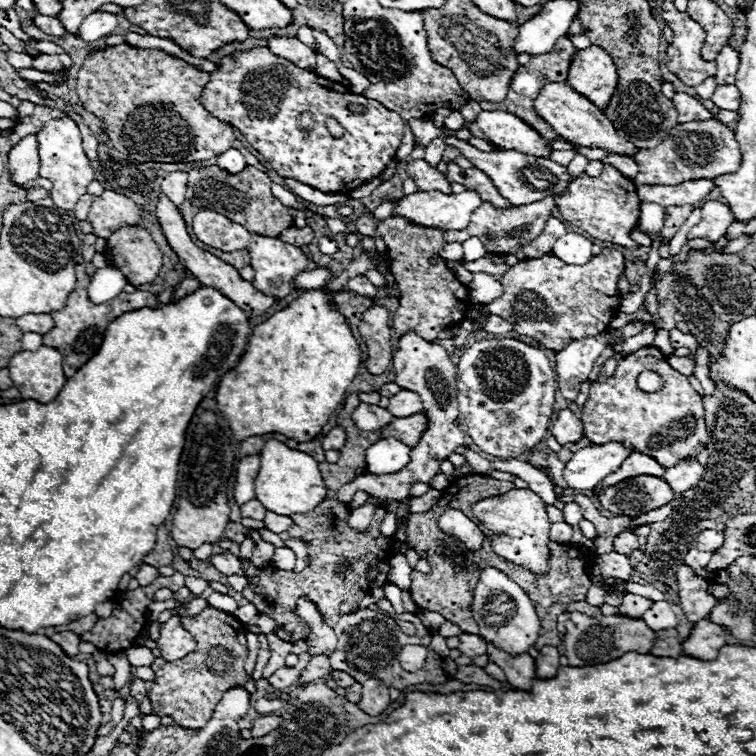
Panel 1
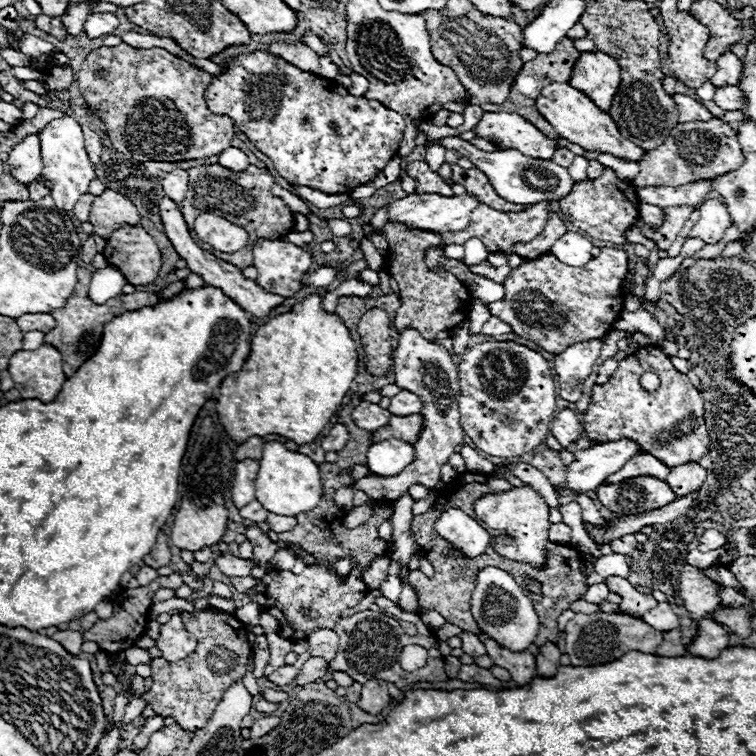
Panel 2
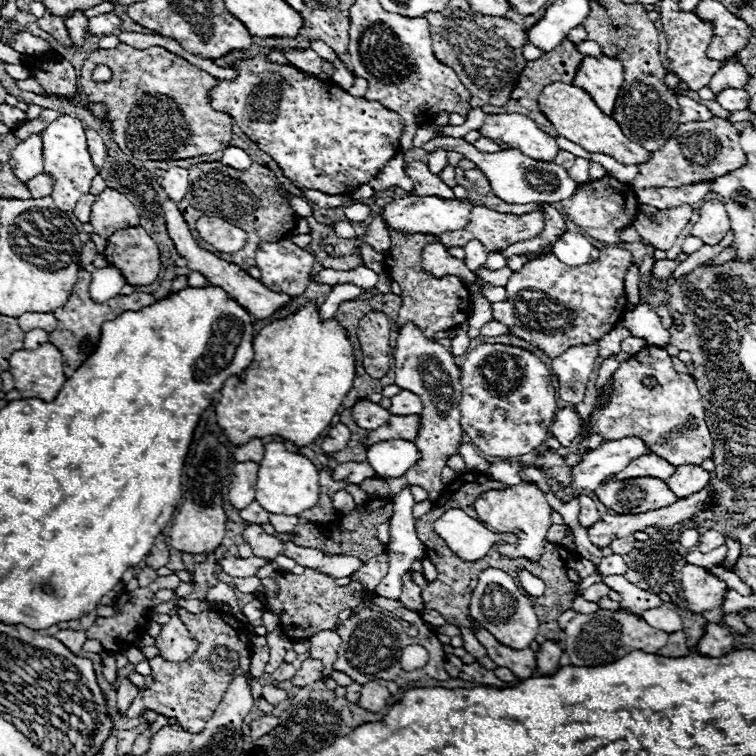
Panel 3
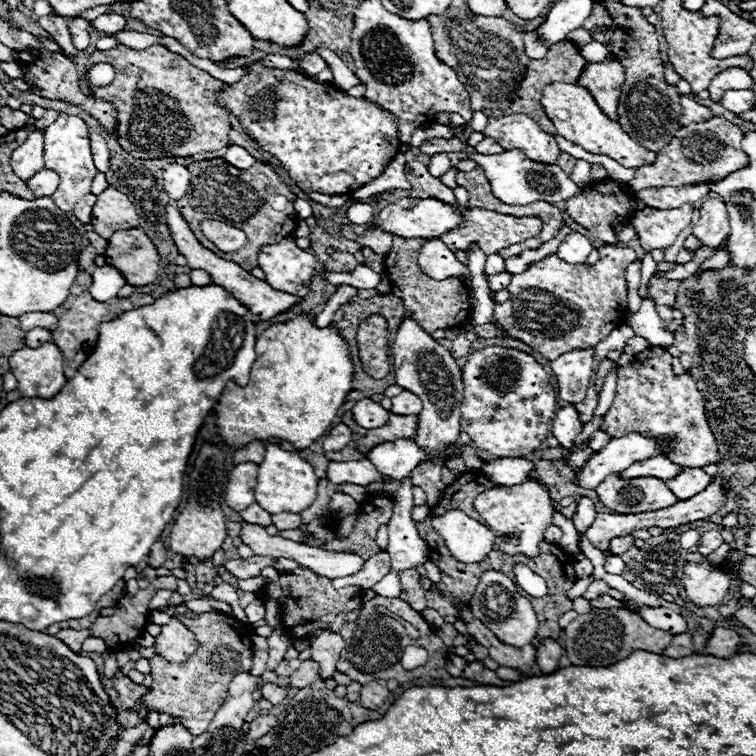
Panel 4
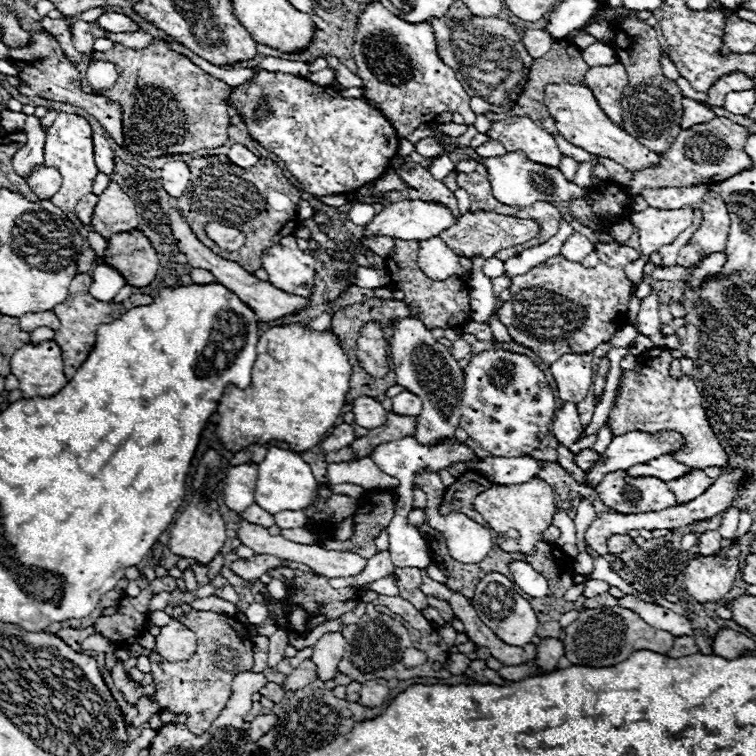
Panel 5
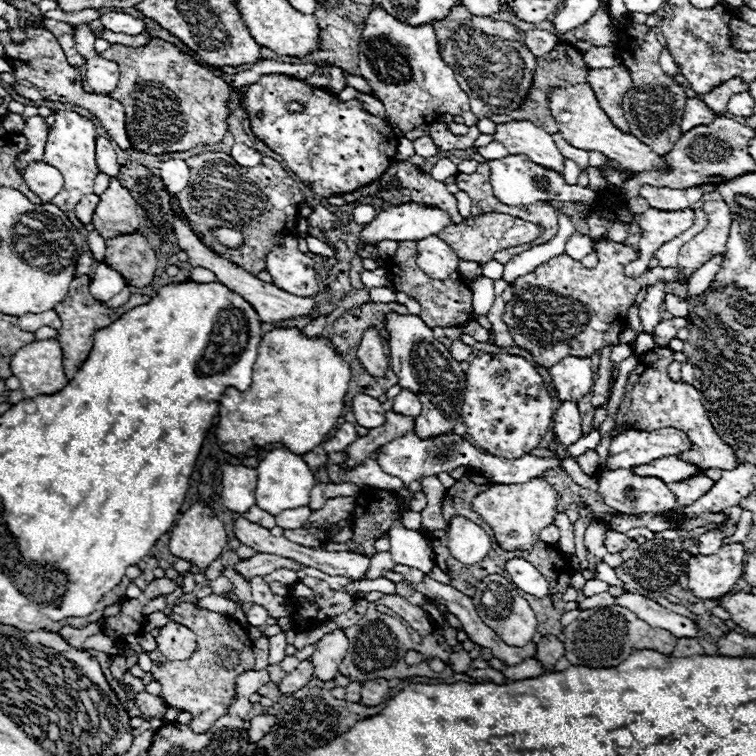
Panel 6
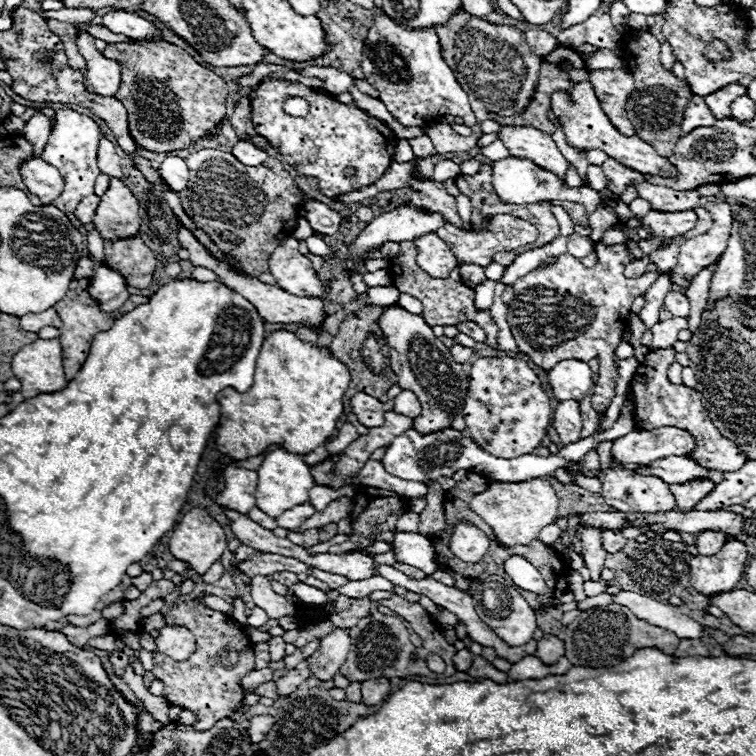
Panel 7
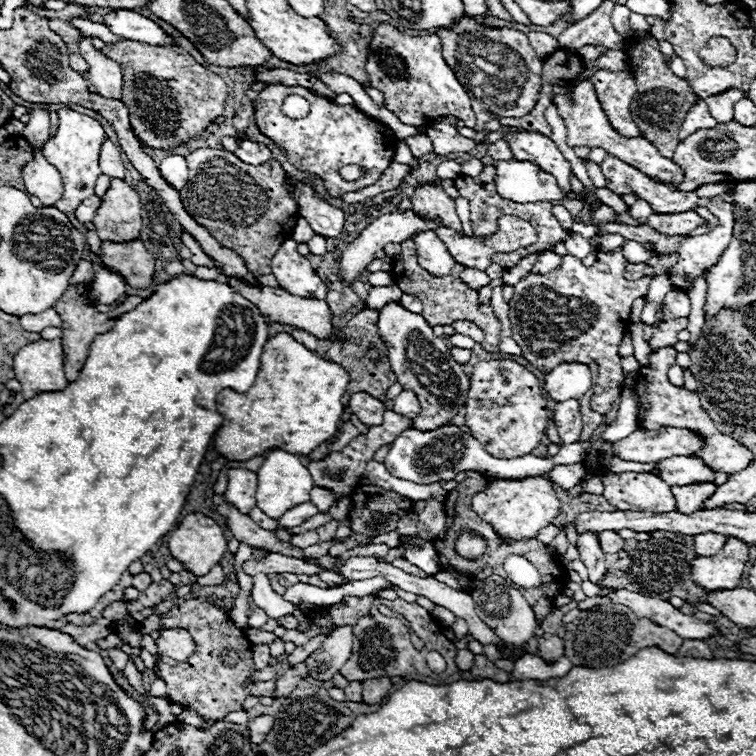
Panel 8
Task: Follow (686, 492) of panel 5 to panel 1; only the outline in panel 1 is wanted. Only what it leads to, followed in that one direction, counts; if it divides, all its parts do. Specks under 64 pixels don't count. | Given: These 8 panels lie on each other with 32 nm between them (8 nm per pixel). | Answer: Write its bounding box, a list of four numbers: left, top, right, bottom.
[664,458,706,496]

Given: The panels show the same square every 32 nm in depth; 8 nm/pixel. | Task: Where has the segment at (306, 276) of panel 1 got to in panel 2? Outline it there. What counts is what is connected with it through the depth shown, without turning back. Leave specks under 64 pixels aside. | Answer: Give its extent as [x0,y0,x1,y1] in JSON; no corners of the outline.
[306,268,338,286]

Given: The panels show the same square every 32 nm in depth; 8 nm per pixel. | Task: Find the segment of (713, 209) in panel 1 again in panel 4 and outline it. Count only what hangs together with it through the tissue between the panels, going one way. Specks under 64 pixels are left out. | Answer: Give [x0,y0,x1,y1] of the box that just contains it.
[694,198,730,248]

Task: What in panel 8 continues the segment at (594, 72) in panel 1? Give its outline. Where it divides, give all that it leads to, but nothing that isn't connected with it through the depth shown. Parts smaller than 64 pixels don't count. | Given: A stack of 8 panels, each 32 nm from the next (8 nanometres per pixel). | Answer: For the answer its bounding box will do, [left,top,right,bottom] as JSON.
[590,70,642,138]

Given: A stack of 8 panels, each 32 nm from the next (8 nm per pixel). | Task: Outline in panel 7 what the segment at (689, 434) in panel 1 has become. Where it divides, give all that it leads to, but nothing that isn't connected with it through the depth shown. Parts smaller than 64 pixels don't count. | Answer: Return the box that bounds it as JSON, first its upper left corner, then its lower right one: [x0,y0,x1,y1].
[630,347,748,472]

